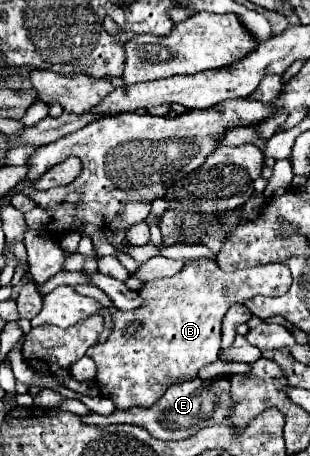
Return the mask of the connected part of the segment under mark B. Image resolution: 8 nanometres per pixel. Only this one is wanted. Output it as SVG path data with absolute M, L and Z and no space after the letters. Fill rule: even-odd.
M200 259L200 261L188 261L186 267L168 279L156 279L146 283L140 289L140 295L144 299L144 305L134 311L120 311L116 307L110 307L114 329L106 343L96 343L88 349L86 355L90 355L98 365L96 383L100 385L100 391L104 397L112 399L116 407L128 409L128 407L150 407L164 395L164 391L170 385L194 379L198 369L214 363L220 355L220 327L226 311L234 303L244 303L244 299L252 299L256 295L284 295L292 283L292 275L288 267L284 265L262 265L254 269L244 271L232 271L224 273L214 259ZM132 321L140 321L140 329L134 335L124 335L126 327Z

